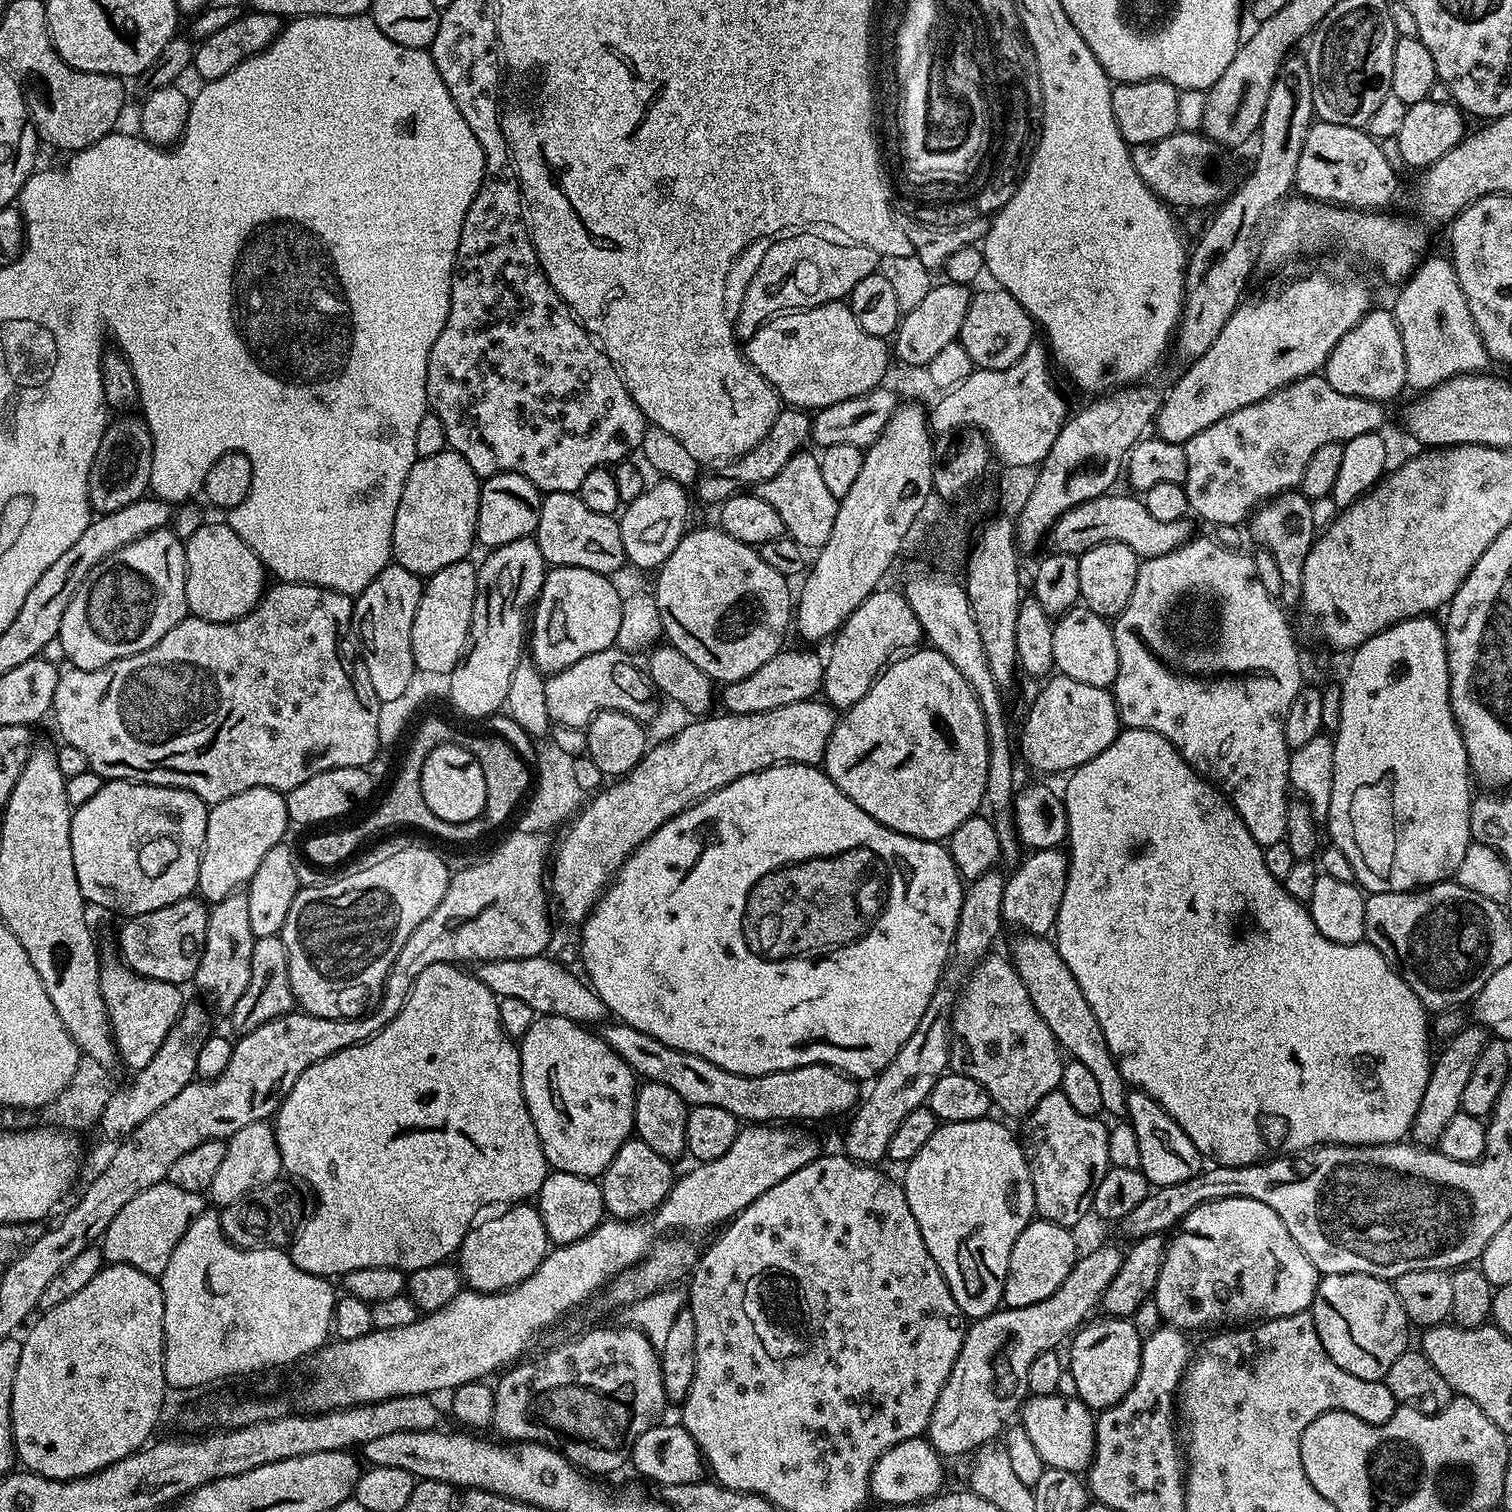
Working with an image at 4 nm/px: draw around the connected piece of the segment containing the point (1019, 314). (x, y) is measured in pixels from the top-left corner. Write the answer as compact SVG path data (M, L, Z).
M992 286L989 292L977 291L973 295L970 306L966 310L966 318L962 321L958 342L970 354L973 365L977 369L1006 370L1026 354L1026 350L1034 343L1032 336L1034 322L1028 311L1021 306L1009 292L999 286Z

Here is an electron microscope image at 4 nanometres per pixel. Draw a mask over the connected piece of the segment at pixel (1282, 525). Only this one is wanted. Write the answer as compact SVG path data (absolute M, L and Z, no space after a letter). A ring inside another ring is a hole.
M1293 490L1284 492L1281 496L1273 496L1272 499L1260 505L1250 517L1252 536L1258 542L1256 544L1272 554L1275 562L1278 562L1279 577L1282 578L1279 599L1285 605L1300 604L1302 566L1306 562L1306 554L1312 549L1312 541L1318 535L1318 527L1314 524L1311 506L1312 501L1303 492Z

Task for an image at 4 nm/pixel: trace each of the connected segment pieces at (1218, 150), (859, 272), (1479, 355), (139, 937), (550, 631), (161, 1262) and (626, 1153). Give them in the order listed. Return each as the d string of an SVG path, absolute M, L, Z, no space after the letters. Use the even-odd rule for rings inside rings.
M1177 130L1158 142L1142 142L1131 145L1134 170L1138 170L1138 178L1150 186L1155 196L1159 196L1165 204L1173 209L1206 208L1210 204L1217 205L1233 191L1236 172L1232 169L1232 160L1228 157L1229 149L1223 144L1214 142L1203 131L1186 132Z
M800 230L788 234L785 240L777 239L764 252L748 289L744 292L744 301L740 304L740 313L734 316L734 331L741 341L747 342L760 328L761 324L777 314L791 312L802 308L817 308L819 304L843 301L866 278L866 274L874 274L880 266L881 253L875 252L871 244L840 242L835 244L824 236L815 236L812 230Z
M1431 256L1421 260L1416 271L1404 281L1397 291L1401 292L1394 307L1396 325L1402 334L1402 350L1406 354L1407 387L1420 388L1416 390L1436 388L1455 376L1479 373L1490 364L1451 259Z
M189 898L125 919L120 928L119 959L140 976L184 986L187 980L189 983L195 977L202 958L208 910L209 905L203 899Z
M553 567L545 575L544 585L530 616L530 655L541 673L551 674L566 666L574 666L578 658L586 658L586 654L598 654L598 650L606 650L616 644L623 606L622 592L612 582L609 577L585 568Z
M168 1181L156 1183L149 1189L135 1195L126 1202L122 1210L115 1215L113 1222L104 1232L100 1249L105 1261L111 1264L132 1265L143 1273L159 1277L170 1262L174 1247L182 1238L182 1234L202 1214L206 1200L201 1193L182 1190Z
M638 1138L628 1139L618 1150L618 1154L614 1154L610 1166L598 1180L605 1213L618 1220L635 1220L655 1212L656 1207L667 1198L672 1189L672 1168L670 1161L662 1158L662 1154L650 1150L646 1142Z

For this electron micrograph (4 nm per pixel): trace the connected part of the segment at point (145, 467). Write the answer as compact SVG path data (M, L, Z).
M117 415L102 434L102 442L90 460L88 502L93 513L103 514L130 506L130 502L141 499L149 491L151 478L152 429L139 415Z

